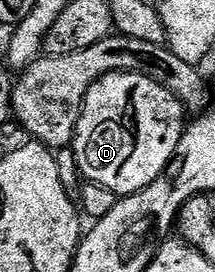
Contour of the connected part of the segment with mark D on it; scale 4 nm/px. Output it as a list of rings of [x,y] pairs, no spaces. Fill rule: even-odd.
[[[107,74],[99,78],[97,82],[92,85],[90,92],[86,92],[86,100],[84,101],[82,112],[80,113],[80,119],[76,125],[76,136],[74,139],[76,163],[78,164],[81,175],[83,175],[87,181],[102,184],[102,188],[110,188],[110,192],[114,192],[118,196],[133,194],[142,188],[146,188],[154,180],[158,180],[160,173],[170,164],[170,160],[178,148],[178,140],[183,136],[185,129],[186,111],[184,105],[162,84],[150,80],[145,74]]]

